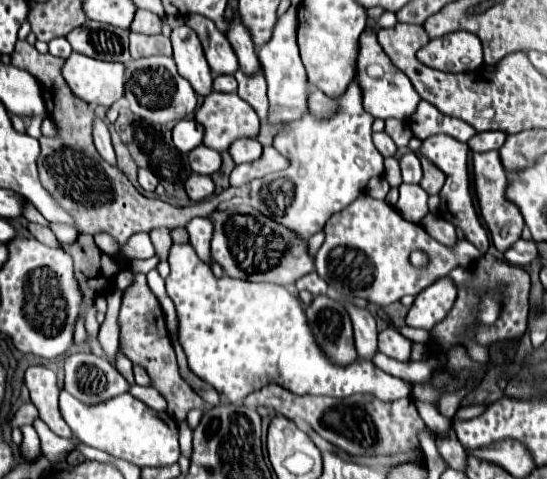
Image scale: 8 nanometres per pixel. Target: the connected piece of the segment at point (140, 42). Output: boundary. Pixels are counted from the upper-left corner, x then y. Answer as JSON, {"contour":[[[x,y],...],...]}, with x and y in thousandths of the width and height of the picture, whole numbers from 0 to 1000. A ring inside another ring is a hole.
{"contour":[[[238,69],[238,111],[241,123],[274,119],[274,115],[314,115],[314,94],[311,81],[300,73]]]}

